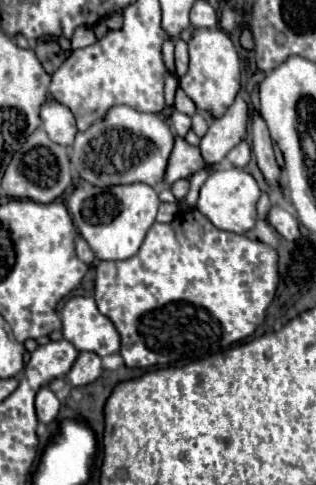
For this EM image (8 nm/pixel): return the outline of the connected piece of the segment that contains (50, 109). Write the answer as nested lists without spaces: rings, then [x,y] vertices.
[[[49,98],[41,106],[41,120],[43,120],[43,128],[47,130],[53,142],[65,146],[73,144],[73,138],[77,134],[77,124],[75,124],[75,116],[67,106],[57,102],[55,98]]]

